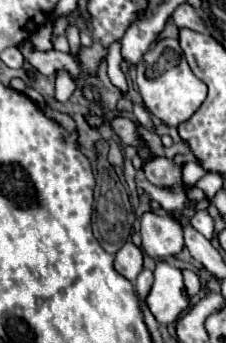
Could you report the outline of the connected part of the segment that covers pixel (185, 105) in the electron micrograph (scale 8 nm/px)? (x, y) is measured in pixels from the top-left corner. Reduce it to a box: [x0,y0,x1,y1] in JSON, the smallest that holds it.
[136,39,206,127]

